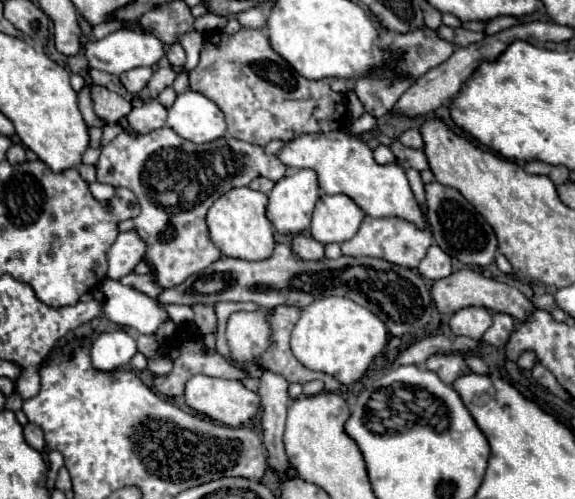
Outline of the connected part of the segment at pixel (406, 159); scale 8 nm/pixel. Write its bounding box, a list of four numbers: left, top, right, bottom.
[390,140,428,172]

